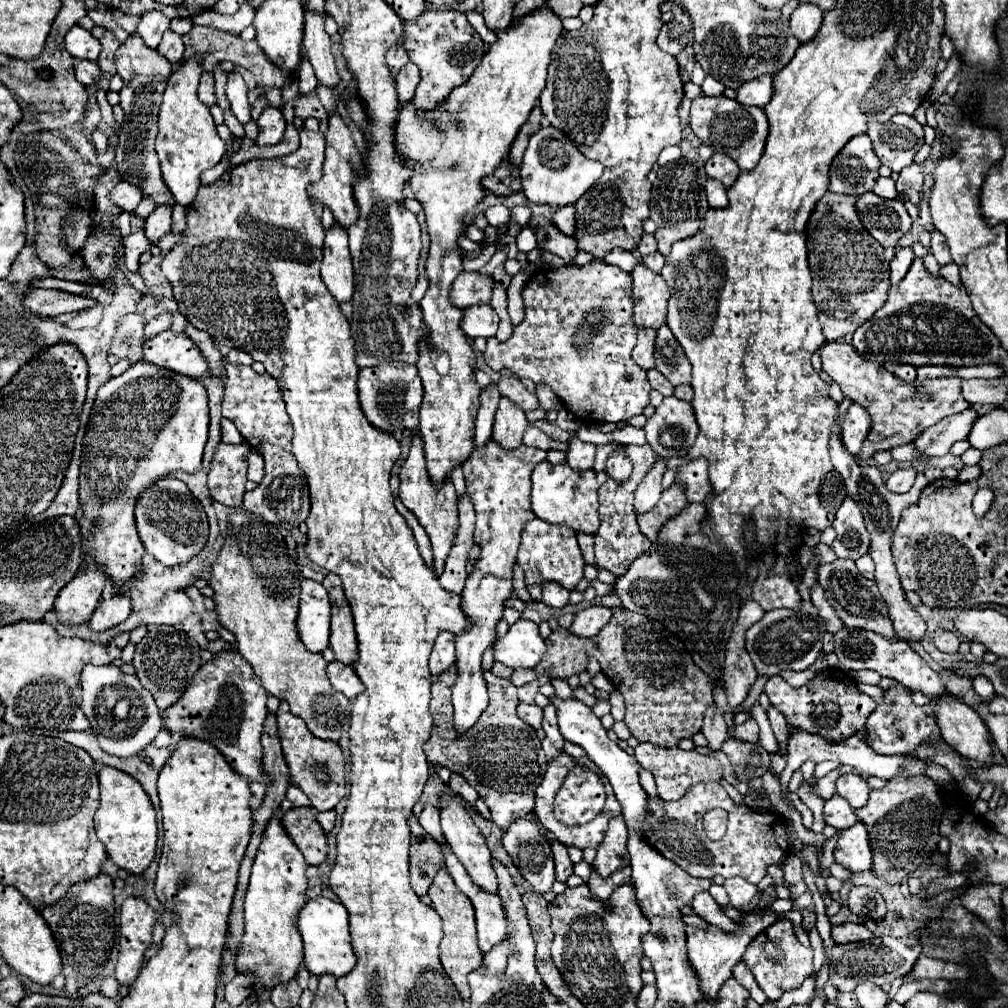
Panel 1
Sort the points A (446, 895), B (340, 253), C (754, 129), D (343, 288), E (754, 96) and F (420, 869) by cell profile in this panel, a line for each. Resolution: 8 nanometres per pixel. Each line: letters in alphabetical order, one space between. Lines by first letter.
A
B D
C
E
F

